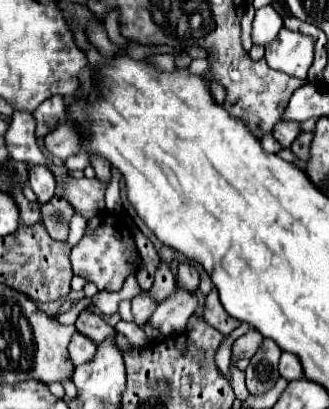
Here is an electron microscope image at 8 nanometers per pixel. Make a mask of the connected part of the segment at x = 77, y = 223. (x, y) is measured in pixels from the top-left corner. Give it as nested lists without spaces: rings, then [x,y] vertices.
[[[74,213],[72,221],[70,221],[70,235],[68,235],[68,243],[70,243],[70,245],[76,245],[76,243],[82,239],[84,231],[86,231],[86,219],[84,219],[80,213]]]

